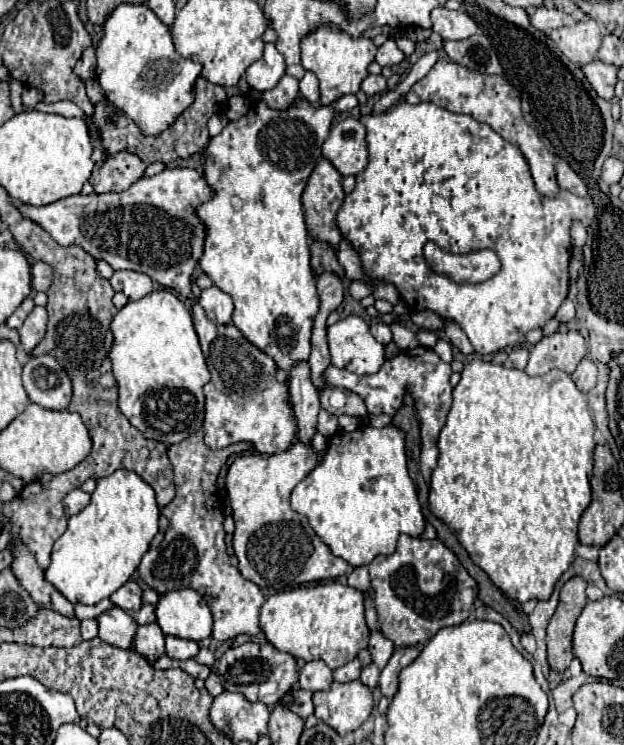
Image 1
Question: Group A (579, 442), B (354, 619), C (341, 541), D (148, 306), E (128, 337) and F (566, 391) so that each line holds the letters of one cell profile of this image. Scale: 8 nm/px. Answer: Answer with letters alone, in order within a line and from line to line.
A F
B
C
D E

